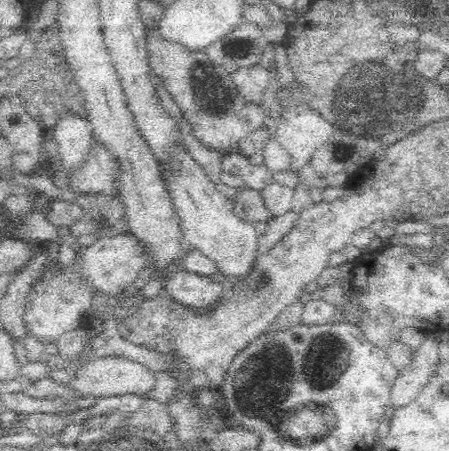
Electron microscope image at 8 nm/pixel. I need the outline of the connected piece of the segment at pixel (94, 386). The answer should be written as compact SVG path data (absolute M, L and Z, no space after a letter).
M107 356L94 358L73 374L72 379L67 384L74 392L80 396L117 397L120 395L133 395L135 398L144 396L155 387L154 371L150 371L148 366L130 360L122 356Z

